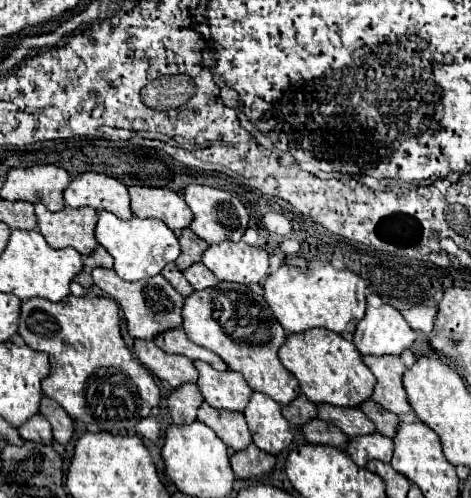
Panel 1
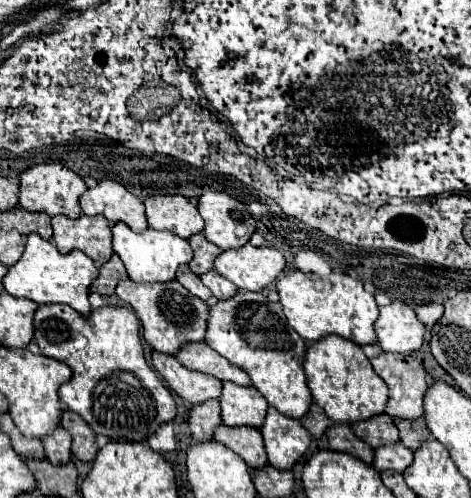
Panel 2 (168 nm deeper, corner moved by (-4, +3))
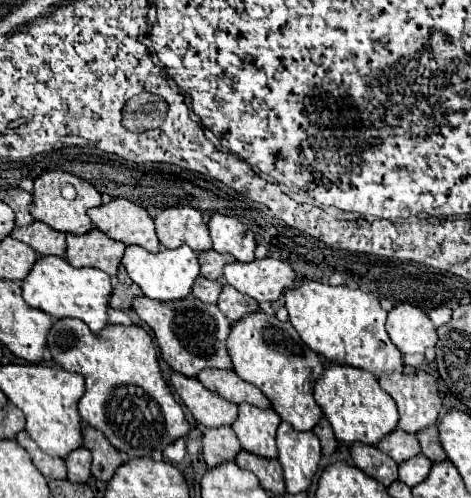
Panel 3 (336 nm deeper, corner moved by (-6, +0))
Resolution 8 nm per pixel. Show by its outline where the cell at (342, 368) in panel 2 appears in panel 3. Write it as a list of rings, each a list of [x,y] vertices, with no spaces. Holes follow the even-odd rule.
[[[330,362],[314,386],[314,398],[324,416],[330,420],[336,438],[346,446],[352,446],[354,442],[376,446],[386,434],[398,428],[398,410],[394,400],[380,388],[378,378],[366,370],[334,366]]]

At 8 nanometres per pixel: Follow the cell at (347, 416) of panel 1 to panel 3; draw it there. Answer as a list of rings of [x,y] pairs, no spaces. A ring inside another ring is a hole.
[[[394,430],[392,434],[388,434],[380,444],[378,448],[382,452],[386,452],[390,458],[394,458],[398,464],[400,462],[406,462],[414,456],[420,454],[420,442],[414,434],[408,434],[404,430]]]

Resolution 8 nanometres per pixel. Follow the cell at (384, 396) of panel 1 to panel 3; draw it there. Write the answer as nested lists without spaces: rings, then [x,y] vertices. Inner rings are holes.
[[[406,366],[406,372],[404,374],[382,374],[380,376],[380,386],[382,390],[386,390],[396,406],[398,406],[398,412],[400,412],[400,428],[404,432],[420,432],[428,426],[434,426],[438,424],[438,416],[440,416],[440,410],[442,410],[442,400],[438,396],[438,386],[436,386],[436,378],[432,378],[430,374],[426,374],[424,370],[416,370],[412,366]]]

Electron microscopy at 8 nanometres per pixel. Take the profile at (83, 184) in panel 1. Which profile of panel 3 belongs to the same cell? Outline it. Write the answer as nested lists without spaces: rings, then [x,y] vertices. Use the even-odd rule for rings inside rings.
[[[114,198],[104,206],[90,208],[88,216],[94,226],[112,240],[124,242],[126,246],[136,244],[148,252],[160,250],[152,218],[144,208],[126,198]]]

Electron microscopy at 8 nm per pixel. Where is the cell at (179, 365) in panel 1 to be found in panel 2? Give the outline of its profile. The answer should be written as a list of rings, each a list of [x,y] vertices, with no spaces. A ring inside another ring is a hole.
[[[152,351],[152,367],[164,377],[172,391],[190,403],[202,403],[206,399],[218,399],[222,383],[214,375],[200,375],[198,371],[188,371],[174,355],[164,355]]]

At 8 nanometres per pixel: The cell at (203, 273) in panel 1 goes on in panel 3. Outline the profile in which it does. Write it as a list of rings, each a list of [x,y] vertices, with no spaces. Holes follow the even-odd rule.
[[[230,284],[224,286],[220,298],[218,298],[218,308],[228,316],[230,322],[238,322],[238,318],[244,318],[246,314],[258,312],[258,302],[254,298],[248,298],[246,294],[240,294],[236,288]]]

